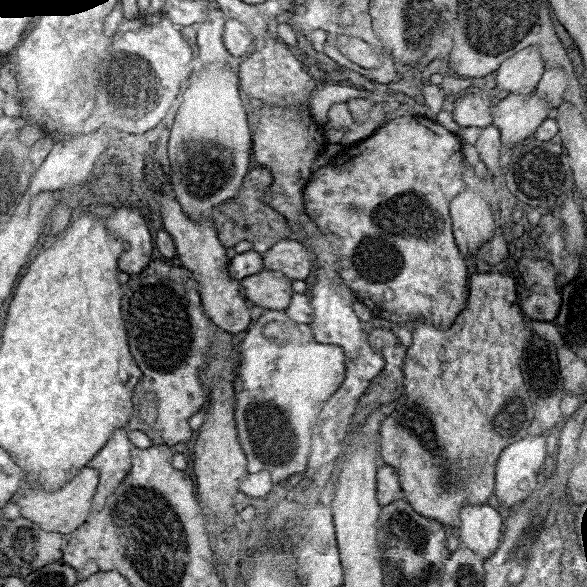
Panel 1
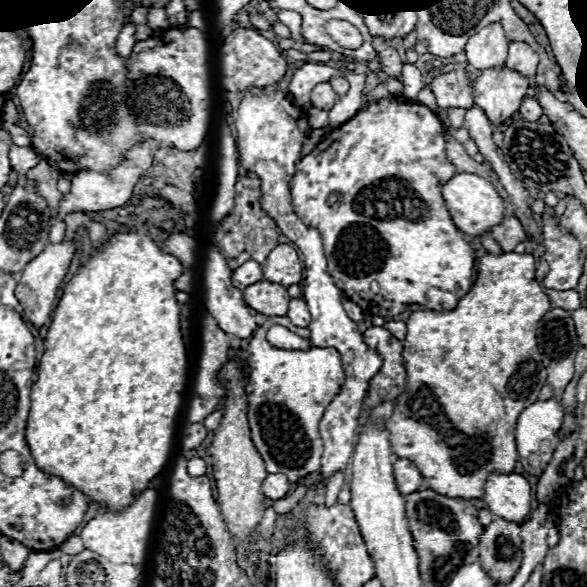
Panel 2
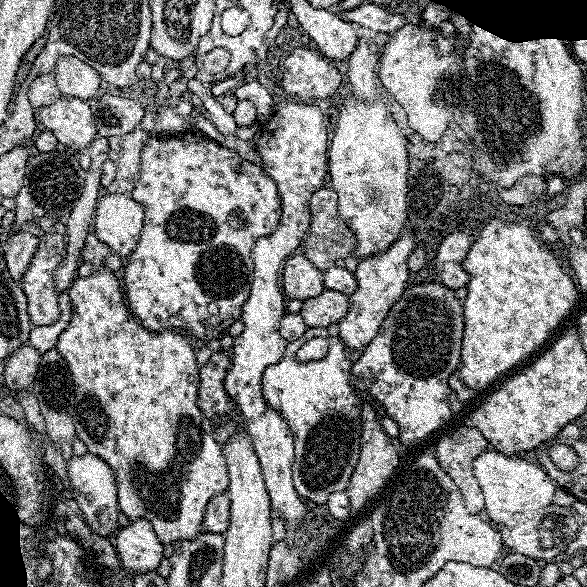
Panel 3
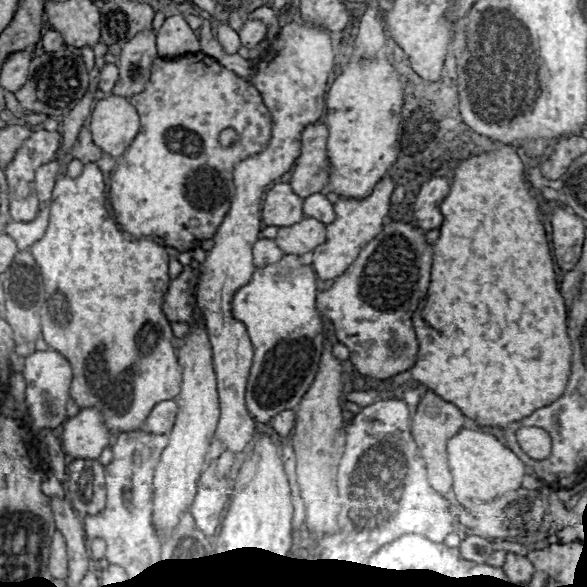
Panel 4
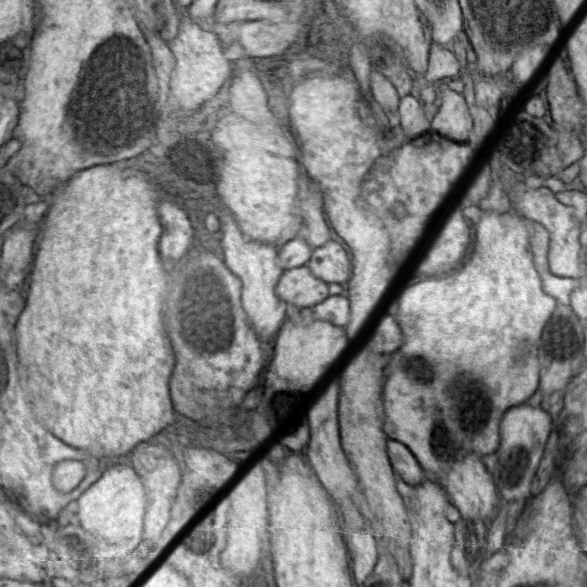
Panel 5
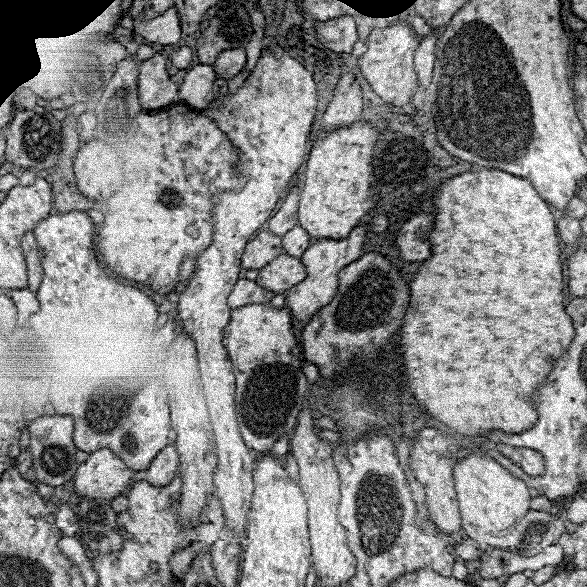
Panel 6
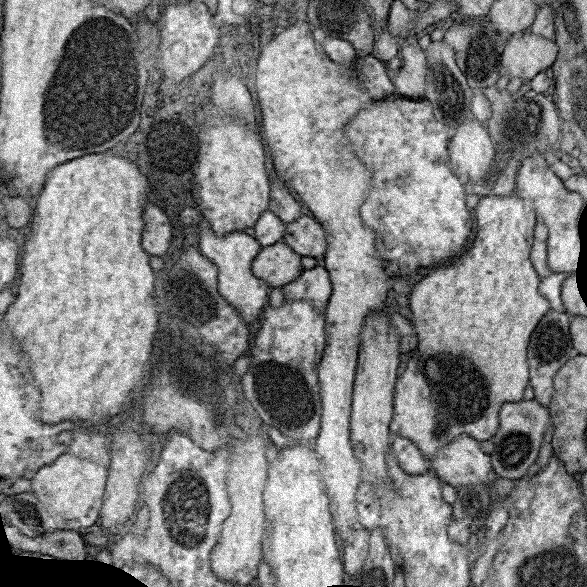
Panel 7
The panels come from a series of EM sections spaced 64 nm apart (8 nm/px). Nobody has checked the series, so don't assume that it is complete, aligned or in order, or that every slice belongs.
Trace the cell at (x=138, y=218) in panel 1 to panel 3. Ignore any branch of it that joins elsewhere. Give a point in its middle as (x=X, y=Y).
(x=449, y=261)

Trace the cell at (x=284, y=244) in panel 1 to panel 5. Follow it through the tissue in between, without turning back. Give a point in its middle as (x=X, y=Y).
(x=330, y=263)

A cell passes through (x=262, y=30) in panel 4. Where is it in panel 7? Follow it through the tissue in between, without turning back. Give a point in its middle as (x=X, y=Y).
(x=338, y=49)

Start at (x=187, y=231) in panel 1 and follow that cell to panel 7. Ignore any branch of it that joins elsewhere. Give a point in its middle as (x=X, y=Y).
(x=232, y=256)

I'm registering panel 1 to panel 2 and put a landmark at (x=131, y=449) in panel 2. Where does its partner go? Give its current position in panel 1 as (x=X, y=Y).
(x=74, y=429)

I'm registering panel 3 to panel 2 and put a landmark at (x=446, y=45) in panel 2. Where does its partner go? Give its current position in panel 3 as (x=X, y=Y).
(x=120, y=76)

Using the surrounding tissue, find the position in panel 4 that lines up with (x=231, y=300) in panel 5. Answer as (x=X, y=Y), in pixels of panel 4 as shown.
(x=366, y=260)

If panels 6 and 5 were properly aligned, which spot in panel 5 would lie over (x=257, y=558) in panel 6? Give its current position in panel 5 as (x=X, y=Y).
(x=332, y=550)

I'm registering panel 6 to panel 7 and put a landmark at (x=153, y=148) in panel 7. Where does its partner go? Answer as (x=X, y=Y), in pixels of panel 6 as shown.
(x=421, y=162)

